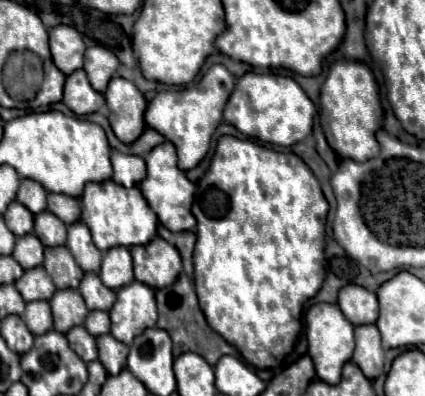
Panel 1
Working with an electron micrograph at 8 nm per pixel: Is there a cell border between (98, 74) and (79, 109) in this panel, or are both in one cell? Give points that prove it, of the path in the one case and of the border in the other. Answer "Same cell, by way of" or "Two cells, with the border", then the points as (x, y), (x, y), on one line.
Two cells, with the border (83, 69), (86, 72), (88, 79), (90, 80), (90, 85), (92, 85), (92, 87), (97, 92), (103, 94)

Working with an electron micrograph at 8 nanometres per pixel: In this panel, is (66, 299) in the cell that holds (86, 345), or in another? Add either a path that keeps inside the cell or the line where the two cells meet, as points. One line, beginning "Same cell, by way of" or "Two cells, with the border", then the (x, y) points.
Two cells, with the border (66, 334), (70, 329), (76, 328), (78, 325), (83, 325)

